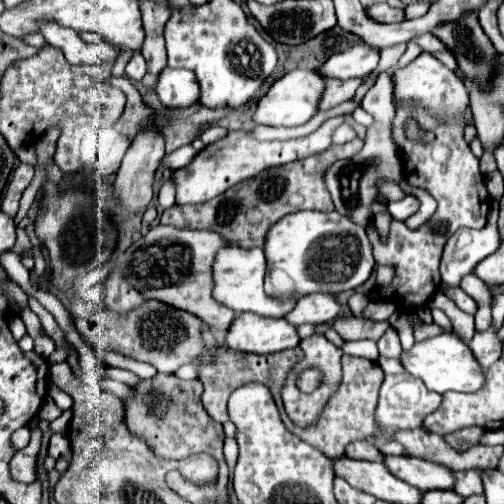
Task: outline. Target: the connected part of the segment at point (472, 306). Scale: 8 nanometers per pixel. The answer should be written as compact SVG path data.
M460 287L458 289L450 289L448 291L448 297L462 309L462 311L466 311L466 313L472 313L472 315L476 315L476 311L478 311L478 305L474 303L474 299L470 297L470 295L466 295Z

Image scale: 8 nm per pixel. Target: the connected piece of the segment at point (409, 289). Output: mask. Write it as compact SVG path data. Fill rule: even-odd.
M420 53L410 65L396 71L394 97L402 103L394 117L394 133L398 137L396 143L404 163L406 179L410 185L426 189L438 201L438 207L430 221L414 231L400 221L392 221L386 241L382 241L374 225L368 225L366 233L374 247L376 263L394 267L394 277L390 283L372 285L378 301L390 301L406 311L414 311L424 307L438 289L438 265L448 237L460 227L482 229L486 225L490 199L484 185L484 175L478 169L478 159L464 141L464 121L472 119L464 81L452 69L432 57L432 53ZM410 121L416 123L420 131L434 131L436 139L430 143L408 139L406 125Z

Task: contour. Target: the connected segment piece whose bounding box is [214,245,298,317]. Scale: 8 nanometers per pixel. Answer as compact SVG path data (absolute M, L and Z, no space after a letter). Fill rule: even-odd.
M236 245L224 247L220 249L214 261L214 299L238 313L252 311L252 313L266 315L266 317L284 317L295 307L298 297L278 301L266 295L262 289L264 275L266 275L266 257L264 257L262 247L250 247L250 249L236 247Z

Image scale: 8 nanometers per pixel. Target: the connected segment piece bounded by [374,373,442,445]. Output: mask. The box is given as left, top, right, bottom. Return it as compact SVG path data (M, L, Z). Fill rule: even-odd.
M408 373L386 375L382 381L382 387L380 387L380 401L378 401L378 409L376 409L376 421L380 423L382 433L374 437L374 445L382 445L382 443L390 441L392 433L398 429L422 427L424 417L434 413L440 407L440 401L442 401L442 395L428 391L420 379L410 377Z

